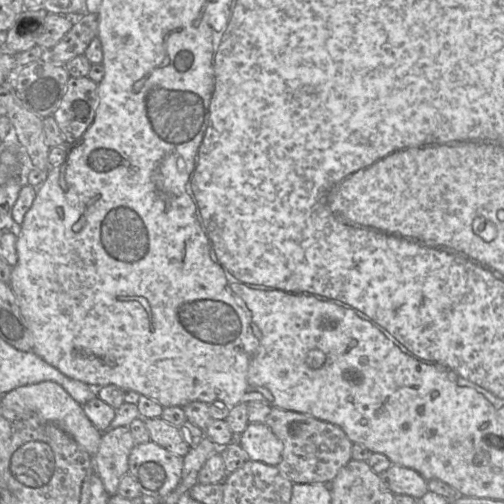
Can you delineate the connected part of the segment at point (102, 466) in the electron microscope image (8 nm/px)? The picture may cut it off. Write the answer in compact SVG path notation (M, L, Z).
M128 426L108 429L102 433L99 449L93 457L94 472L99 475L110 496L118 493L119 483L128 473L128 459L135 445Z

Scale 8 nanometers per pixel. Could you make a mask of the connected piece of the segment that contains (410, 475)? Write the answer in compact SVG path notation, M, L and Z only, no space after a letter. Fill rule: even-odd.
M392 463L390 468L378 475L393 494L406 494L420 499L428 492L428 480L414 469Z

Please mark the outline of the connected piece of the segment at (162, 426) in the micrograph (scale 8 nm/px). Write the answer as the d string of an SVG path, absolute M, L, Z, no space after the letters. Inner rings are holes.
M161 417L144 420L152 442L181 457L190 451L190 446L183 440L177 426L164 421Z

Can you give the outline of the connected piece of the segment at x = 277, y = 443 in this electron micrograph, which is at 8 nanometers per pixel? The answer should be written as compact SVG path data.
M249 422L240 445L250 460L270 466L277 466L282 460L283 443L265 423Z

